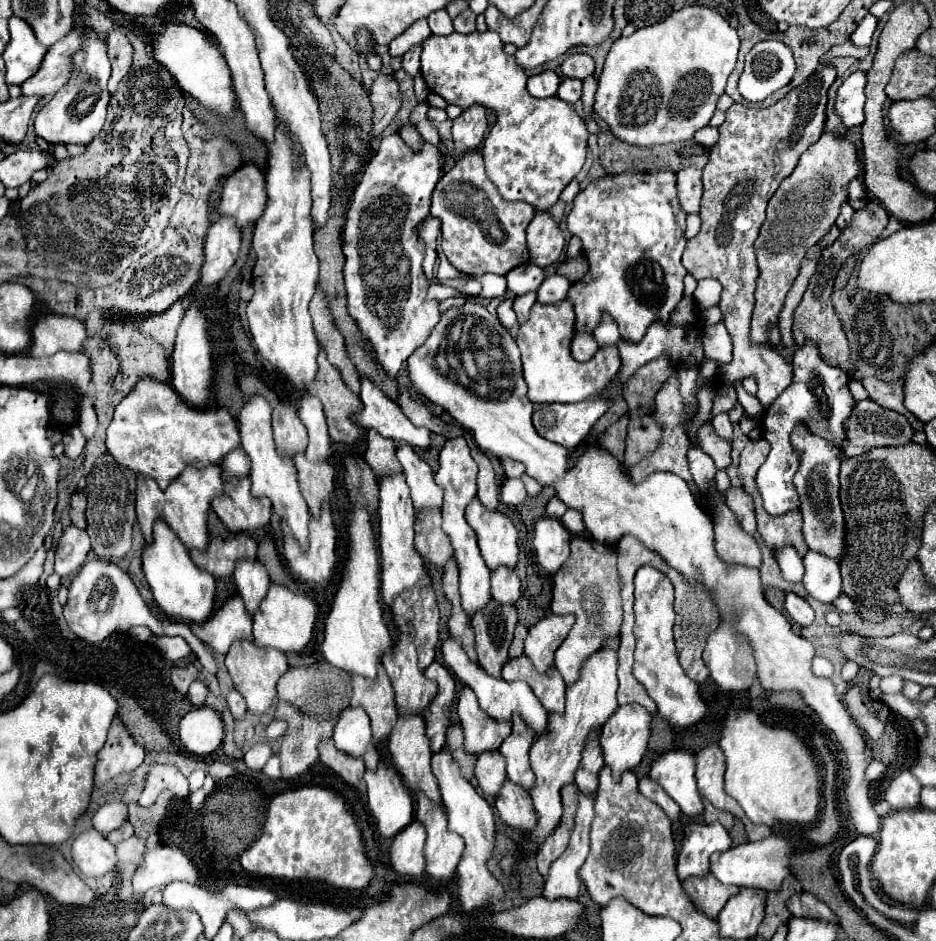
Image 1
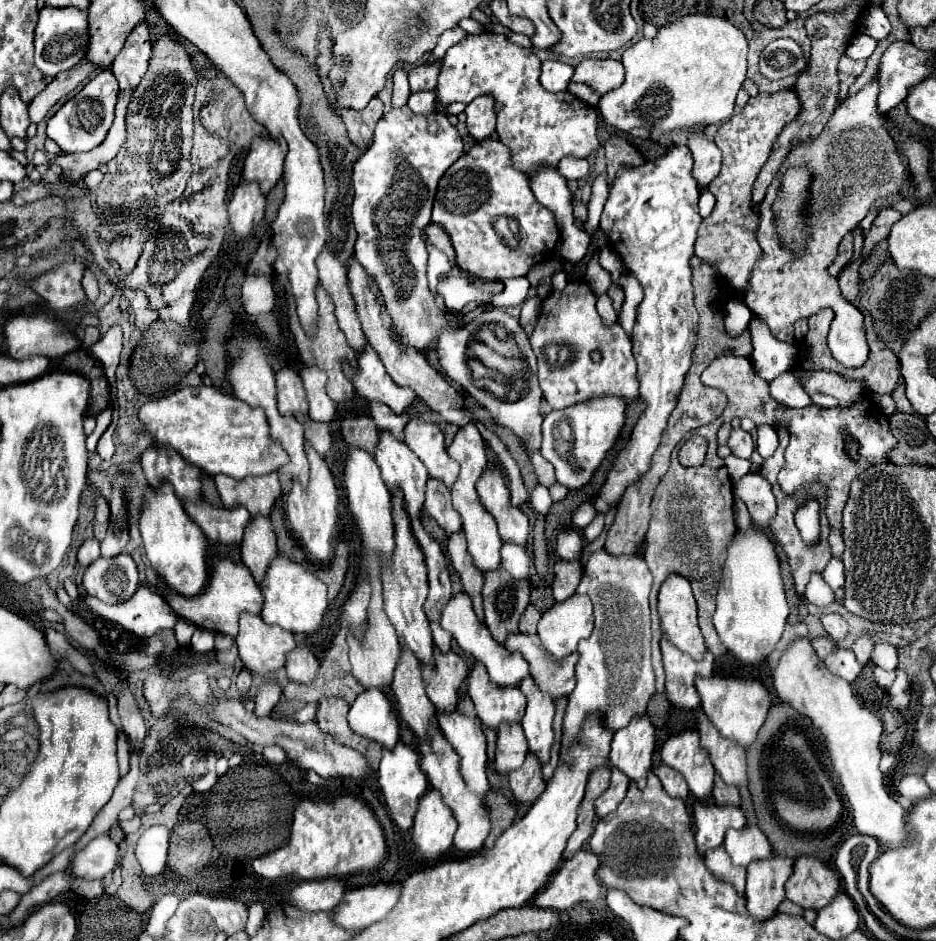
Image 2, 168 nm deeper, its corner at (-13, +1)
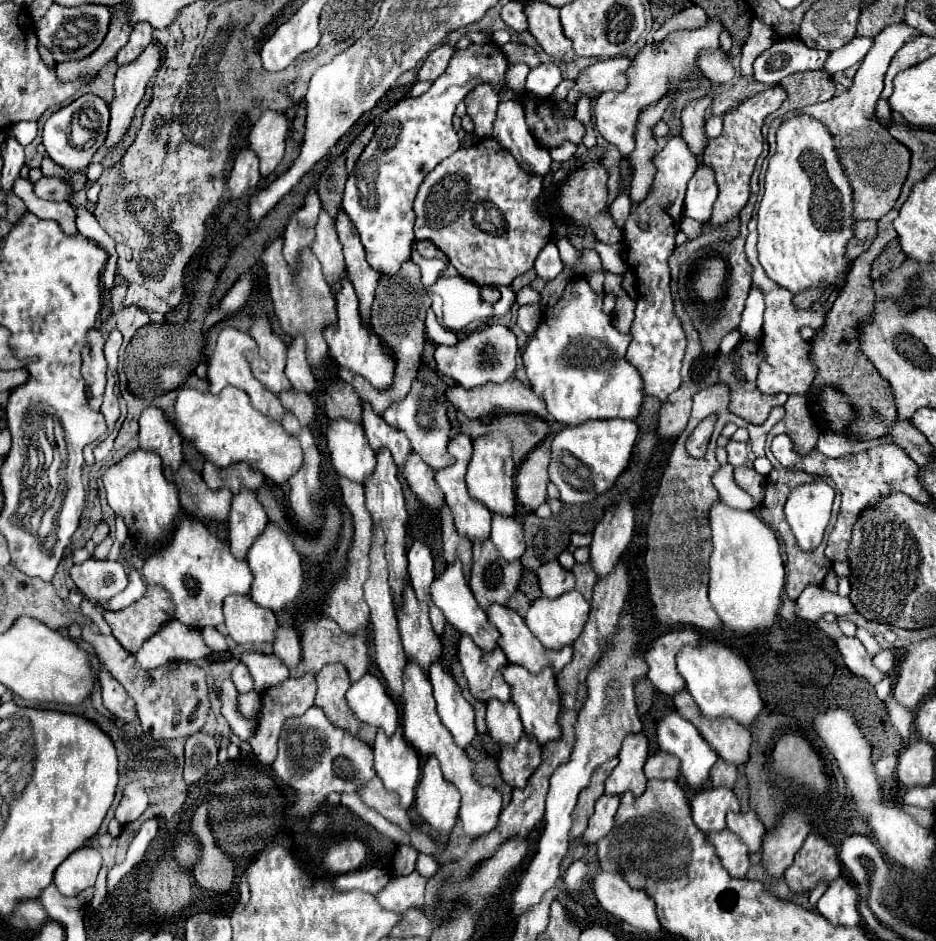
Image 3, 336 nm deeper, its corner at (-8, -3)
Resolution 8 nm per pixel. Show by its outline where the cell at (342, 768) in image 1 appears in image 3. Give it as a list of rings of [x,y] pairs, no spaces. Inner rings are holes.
[[[340,662],[328,664],[322,668],[316,680],[318,680],[316,706],[320,706],[326,712],[328,720],[340,728],[350,730],[354,736],[360,736],[366,744],[372,744],[376,728],[364,724],[362,720],[356,720],[356,714],[348,708],[346,692],[350,688],[350,678],[346,668]]]

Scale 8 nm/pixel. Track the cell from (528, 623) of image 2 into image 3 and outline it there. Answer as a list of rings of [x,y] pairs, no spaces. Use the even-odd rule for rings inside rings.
[[[516,590],[516,592],[506,600],[506,606],[512,608],[512,610],[516,610],[516,612],[524,618],[524,614],[526,614],[526,610],[528,610],[528,606],[530,606],[530,600],[528,600],[520,590]]]

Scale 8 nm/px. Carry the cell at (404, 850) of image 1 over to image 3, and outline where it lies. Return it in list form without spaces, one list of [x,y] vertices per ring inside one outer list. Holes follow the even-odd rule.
[[[434,756],[424,760],[414,802],[420,818],[432,828],[432,832],[448,836],[460,810],[460,792],[456,792],[454,784],[444,780],[440,762]]]

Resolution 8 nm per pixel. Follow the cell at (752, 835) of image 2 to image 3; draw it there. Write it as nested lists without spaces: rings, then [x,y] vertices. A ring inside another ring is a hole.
[[[752,810],[750,812],[728,812],[726,822],[728,822],[728,828],[742,838],[742,842],[748,846],[750,852],[760,850],[766,828]]]

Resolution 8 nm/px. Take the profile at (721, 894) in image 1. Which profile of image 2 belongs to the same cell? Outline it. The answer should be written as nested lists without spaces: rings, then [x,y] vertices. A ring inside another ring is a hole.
[[[725,848],[709,850],[705,854],[705,866],[719,880],[723,880],[727,884],[733,884],[733,888],[737,892],[743,892],[745,890],[745,868],[733,866],[731,864],[731,858],[725,852]]]

